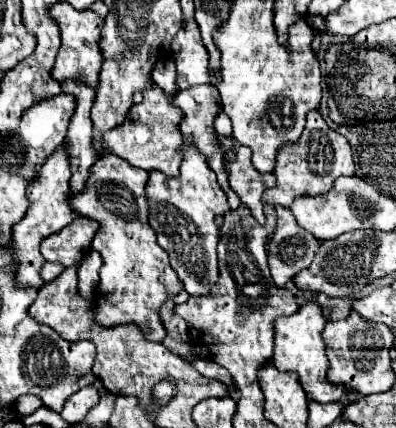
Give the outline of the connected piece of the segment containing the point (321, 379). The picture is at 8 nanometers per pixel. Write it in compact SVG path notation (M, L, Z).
M311 301L307 305L303 305L297 315L289 315L289 317L281 317L275 323L275 355L273 355L273 365L279 371L291 371L299 375L301 387L307 393L307 397L315 403L339 403L345 395L347 389L343 385L331 383L327 379L327 355L325 355L325 347L323 347L323 339L321 339L321 331L325 327L327 319L321 313L321 307Z

